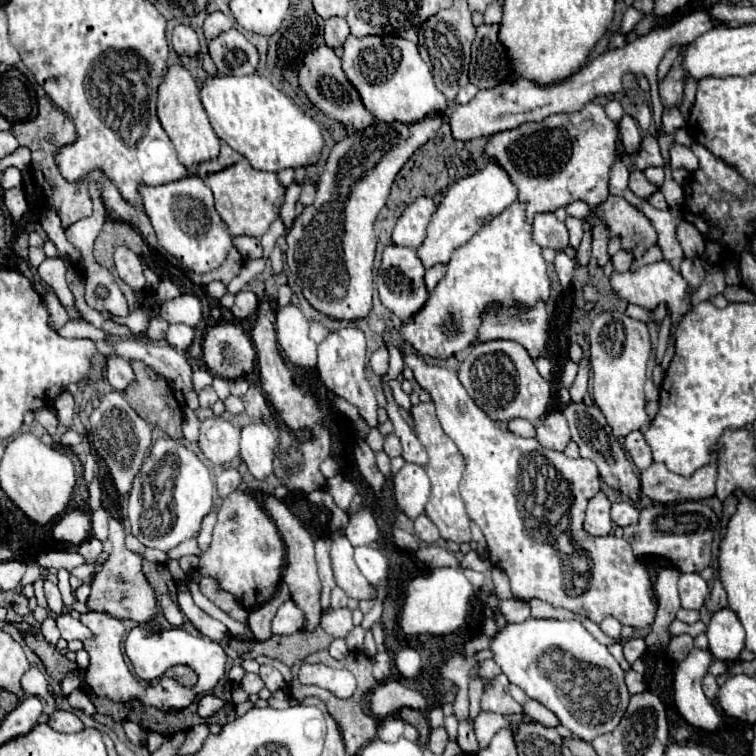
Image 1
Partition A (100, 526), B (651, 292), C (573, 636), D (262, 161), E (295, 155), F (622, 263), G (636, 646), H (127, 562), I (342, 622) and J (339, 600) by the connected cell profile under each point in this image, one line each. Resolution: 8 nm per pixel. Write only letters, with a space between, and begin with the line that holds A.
A
B
C
D E
F
G
H
I
J

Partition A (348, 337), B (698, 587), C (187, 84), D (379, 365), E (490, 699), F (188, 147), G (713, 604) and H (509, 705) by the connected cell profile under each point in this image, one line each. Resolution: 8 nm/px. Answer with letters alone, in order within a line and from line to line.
A
B
C F
D
E H
G

